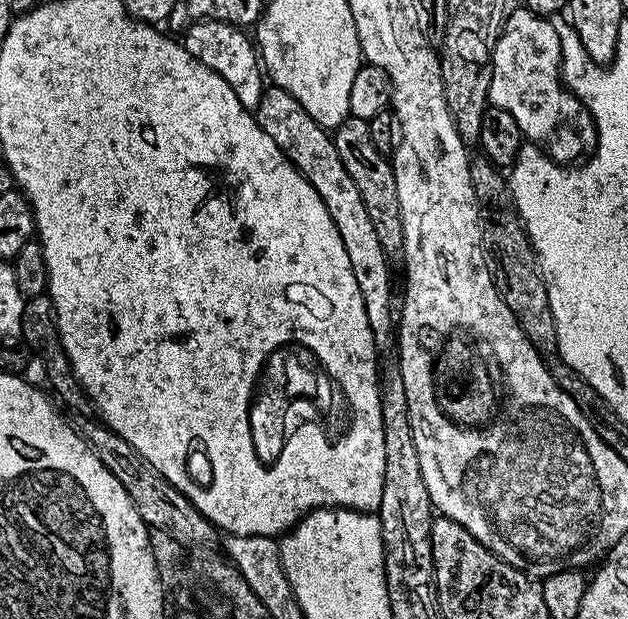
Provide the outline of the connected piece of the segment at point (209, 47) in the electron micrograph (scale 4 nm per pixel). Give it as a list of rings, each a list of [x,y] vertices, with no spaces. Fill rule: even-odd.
[[[199,20],[183,33],[182,46],[196,61],[202,62],[202,66],[206,66],[208,71],[218,74],[221,80],[225,80],[228,88],[234,90],[237,104],[246,106],[249,110],[255,110],[266,87],[266,76],[262,71],[262,61],[253,37],[247,36],[244,32],[247,31],[243,27],[228,24],[224,20]]]

